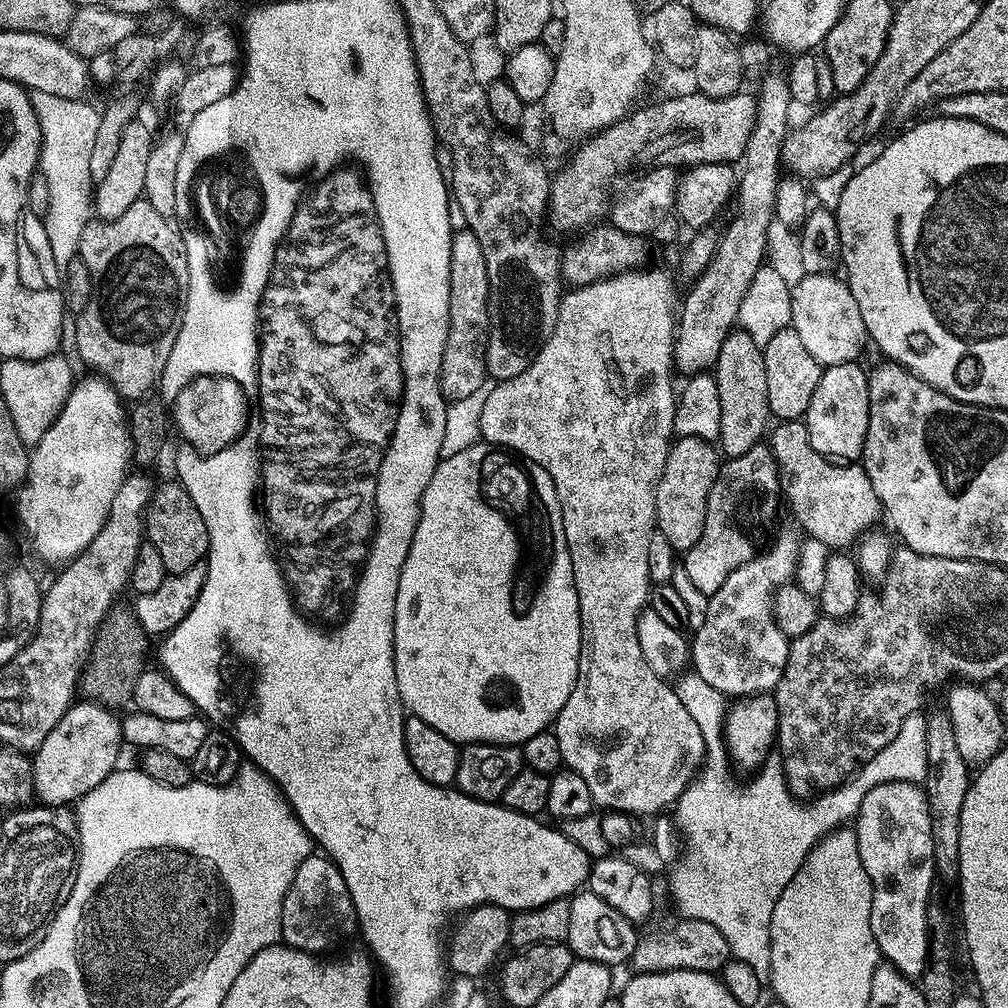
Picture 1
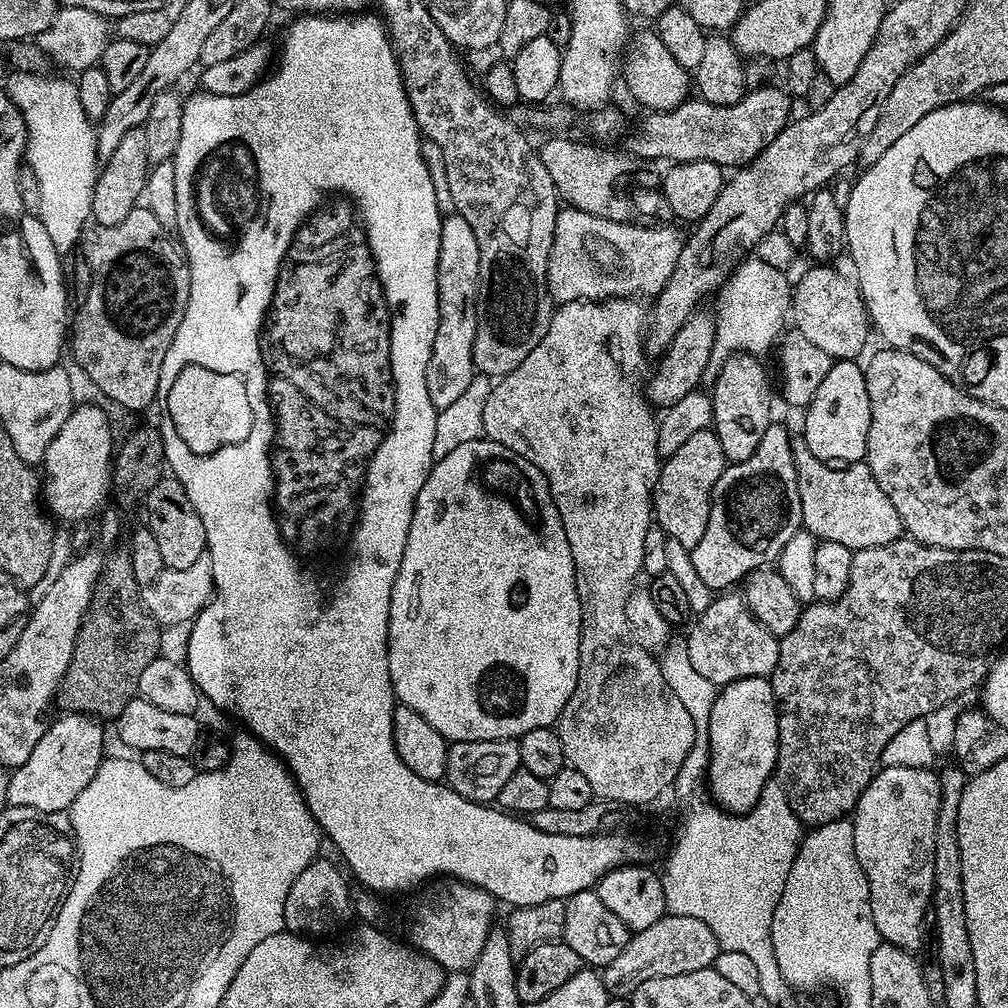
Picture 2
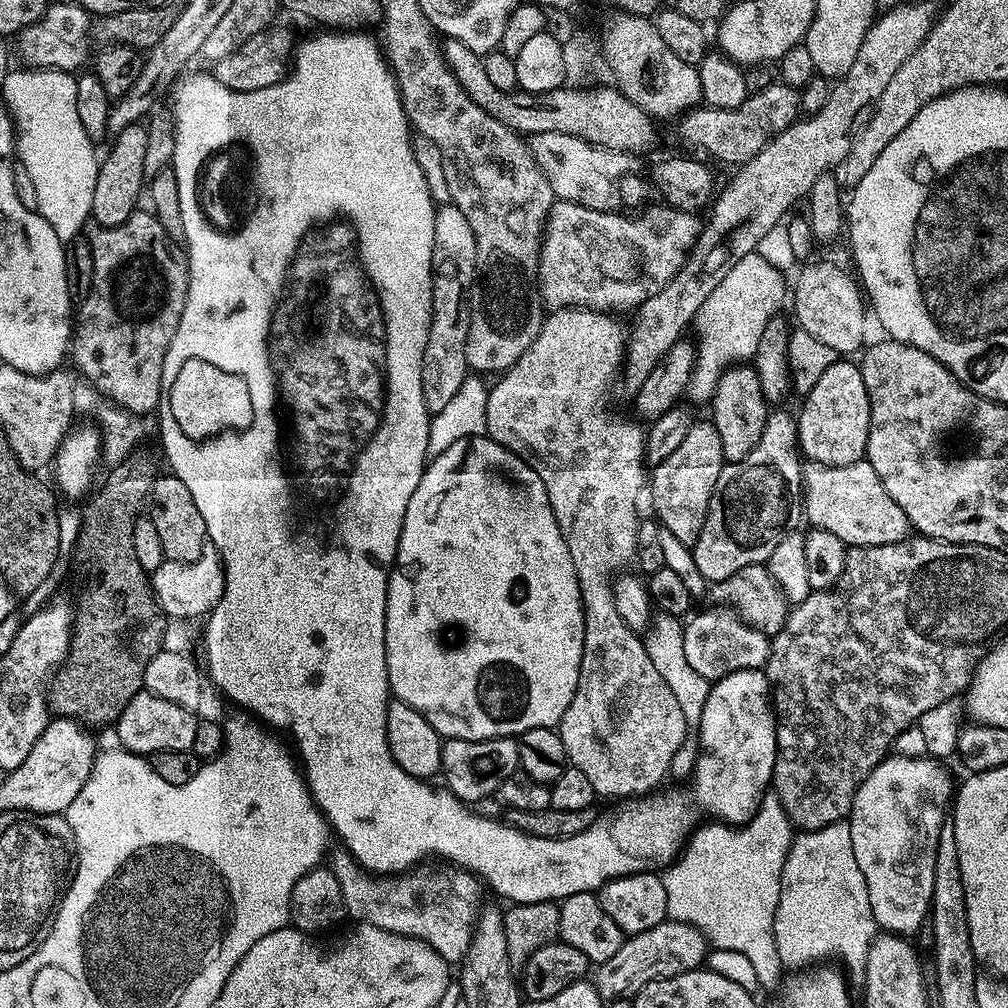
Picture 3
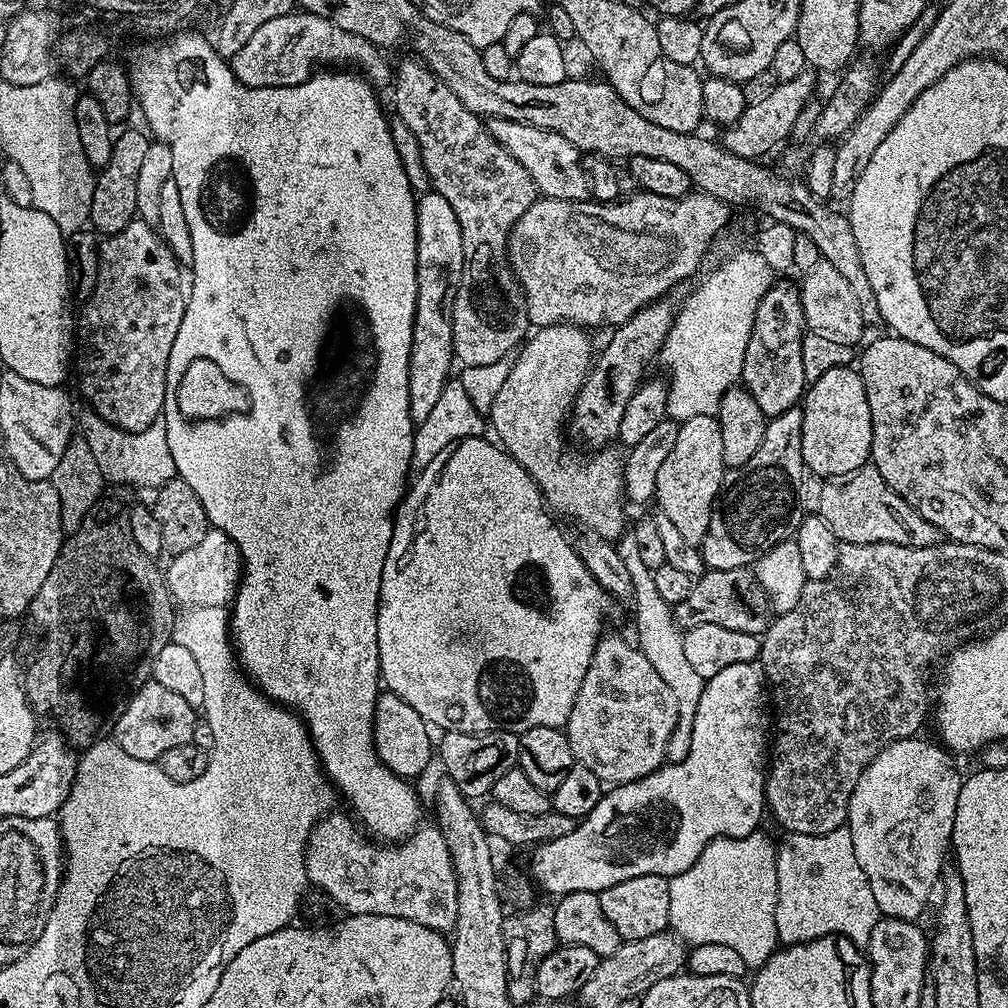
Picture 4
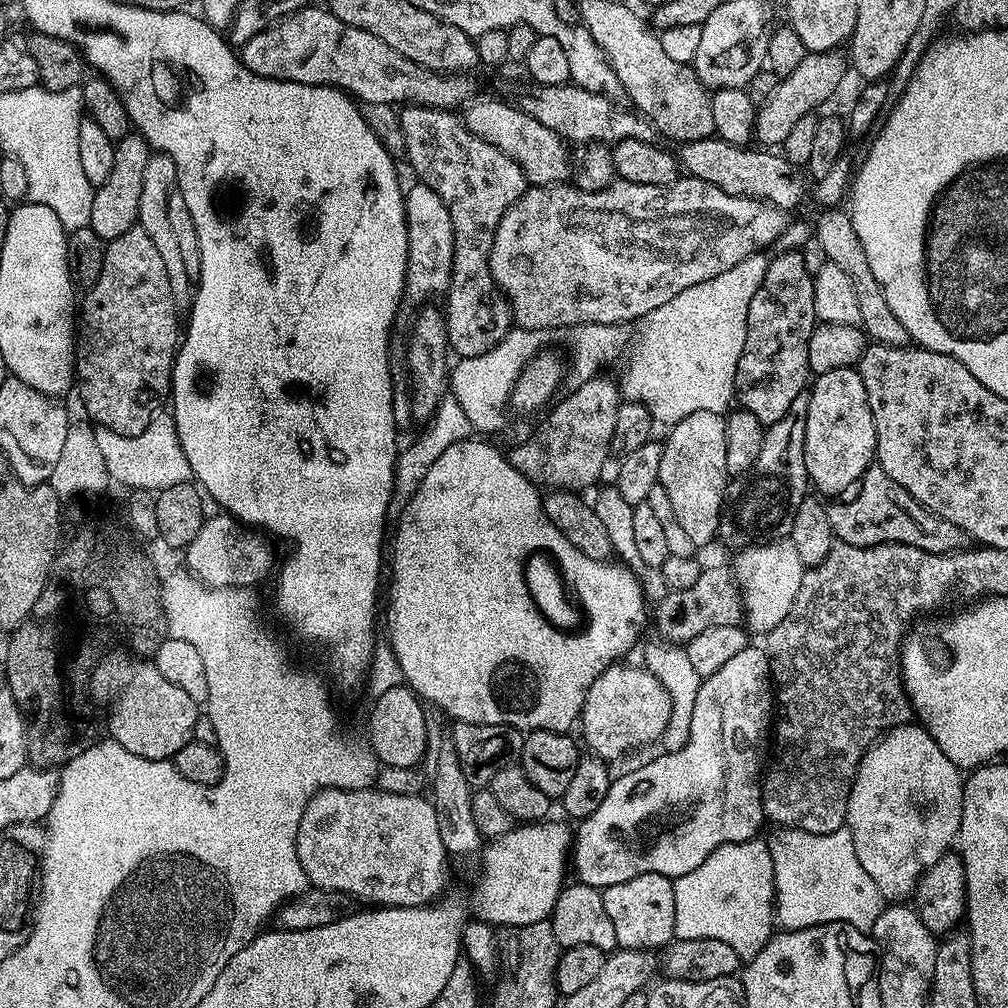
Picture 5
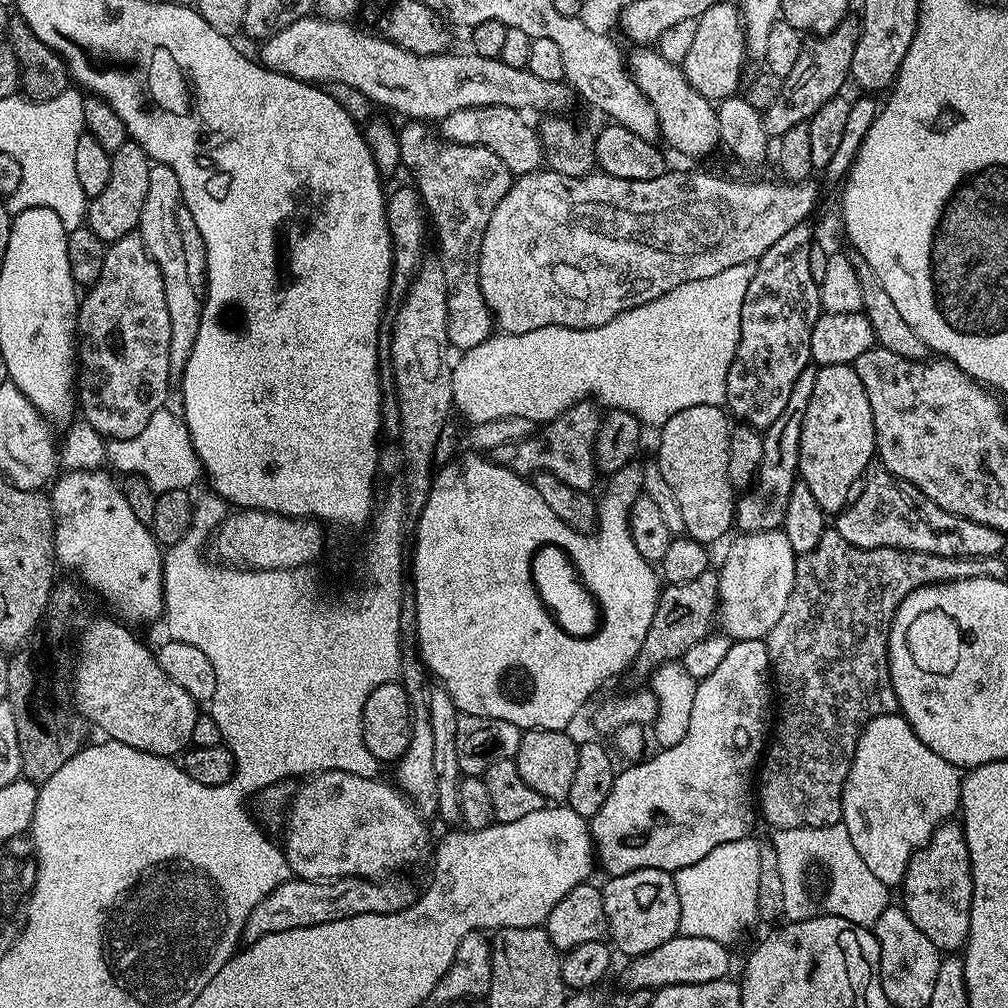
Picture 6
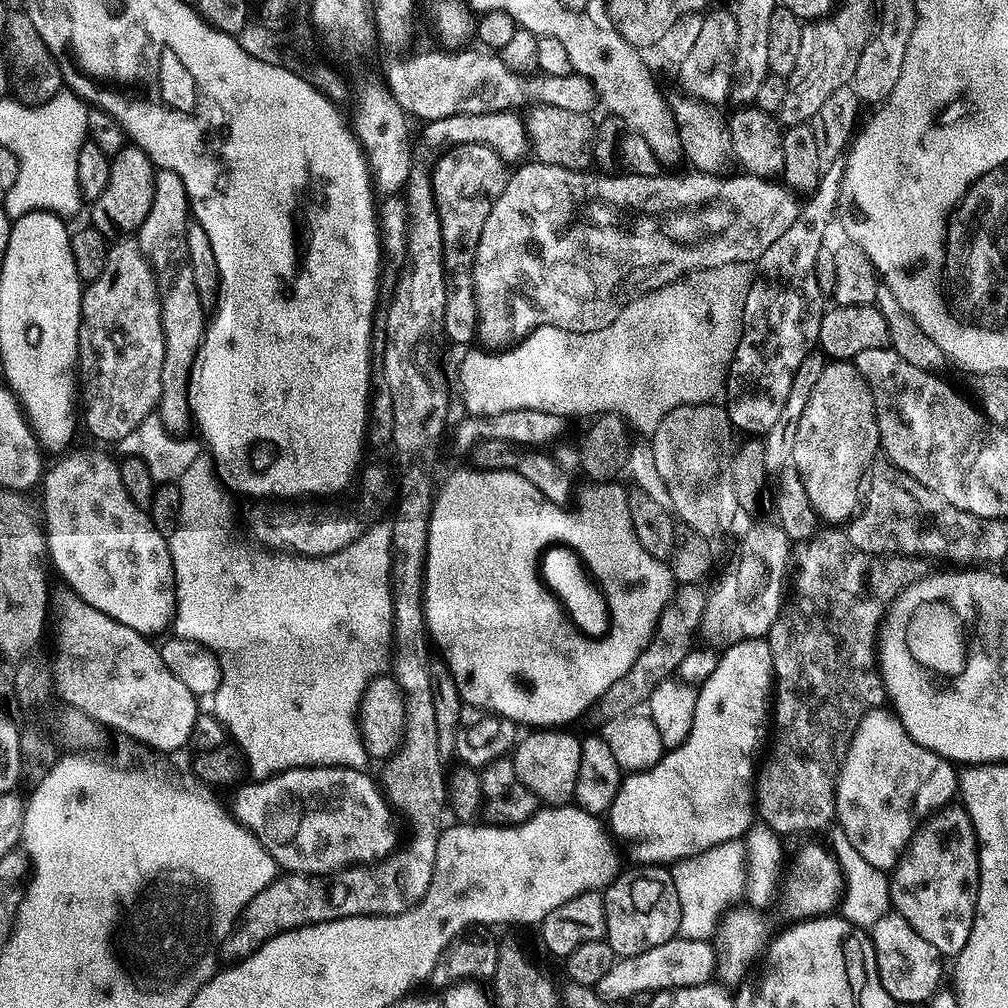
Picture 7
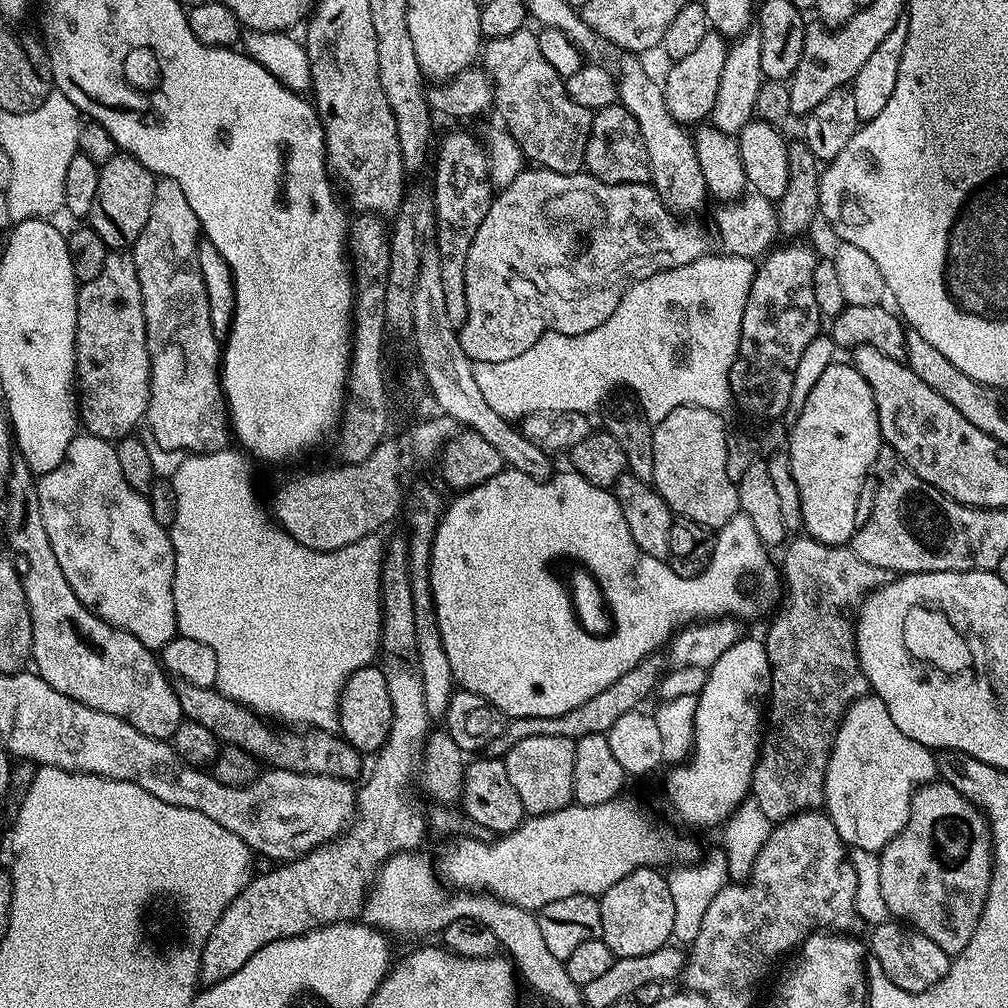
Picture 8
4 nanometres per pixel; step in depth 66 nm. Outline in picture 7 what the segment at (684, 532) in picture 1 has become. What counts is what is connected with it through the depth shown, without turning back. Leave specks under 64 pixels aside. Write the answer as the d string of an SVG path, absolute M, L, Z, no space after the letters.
M719 403L687 404L678 406L658 422L658 426L650 434L650 443L654 450L654 463L658 465L658 474L662 474L662 482L666 482L666 490L670 490L671 511L675 519L690 526L690 530L709 538L716 538L728 532L740 512L738 498L734 498L734 486L730 475L730 465L734 455L732 436L734 429L728 421L727 407Z

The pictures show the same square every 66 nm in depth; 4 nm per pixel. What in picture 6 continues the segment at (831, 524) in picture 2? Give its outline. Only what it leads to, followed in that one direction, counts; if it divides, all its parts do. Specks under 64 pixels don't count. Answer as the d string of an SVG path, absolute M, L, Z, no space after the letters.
M883 470L869 471L859 492L844 511L835 517L834 524L834 531L842 534L842 538L854 546L897 548L961 558L1000 556L1003 553L1005 533L942 510L942 506L922 494L922 490L894 474Z

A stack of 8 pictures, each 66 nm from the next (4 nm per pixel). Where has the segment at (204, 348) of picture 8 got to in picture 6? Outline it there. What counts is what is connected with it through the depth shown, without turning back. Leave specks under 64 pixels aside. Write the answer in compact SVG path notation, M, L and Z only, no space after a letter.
M152 164L150 186L143 203L142 218L138 234L146 250L158 262L162 270L162 286L166 290L166 314L170 316L170 372L169 377L184 375L184 367L190 358L194 338L198 338L202 296L197 285L190 282L190 273L186 271L186 250L182 250L182 234L178 230L178 210L182 206L178 174L165 164Z

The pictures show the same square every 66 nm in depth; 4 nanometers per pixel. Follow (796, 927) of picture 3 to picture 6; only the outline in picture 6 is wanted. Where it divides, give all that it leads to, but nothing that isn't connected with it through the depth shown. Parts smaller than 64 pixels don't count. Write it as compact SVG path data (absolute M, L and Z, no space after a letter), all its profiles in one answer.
M843 822L831 824L825 828L778 828L771 833L772 852L776 855L776 872L780 875L780 884L784 887L784 912L789 921L801 919L800 912L800 864L804 864L813 856L828 871L828 893L824 896L823 911L829 916L841 916L861 926L875 926L878 918L890 906L888 900L889 885L878 882L874 874L870 874L870 866L858 858L858 850L854 850L854 842L850 842L850 834Z

